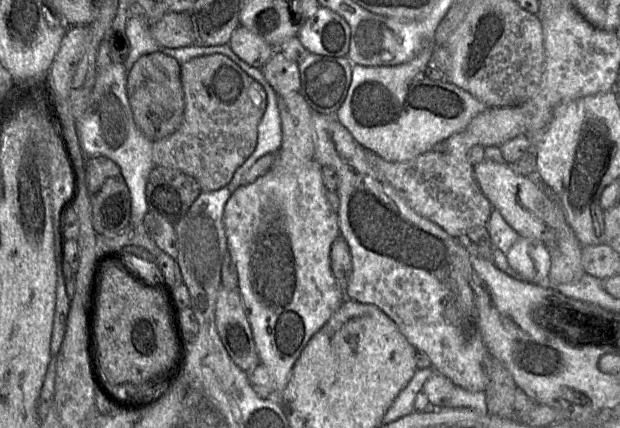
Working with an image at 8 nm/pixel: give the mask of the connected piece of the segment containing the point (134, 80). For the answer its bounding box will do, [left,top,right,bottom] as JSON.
[126,52,184,141]

